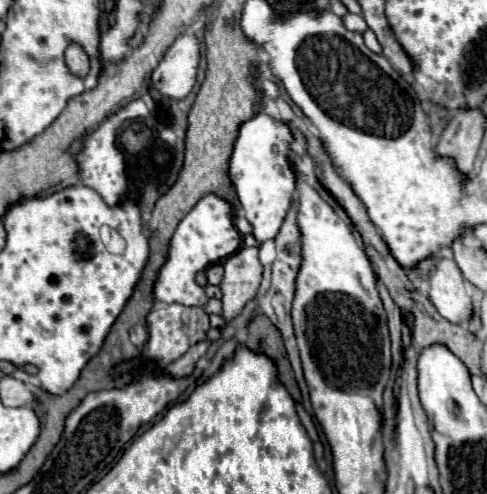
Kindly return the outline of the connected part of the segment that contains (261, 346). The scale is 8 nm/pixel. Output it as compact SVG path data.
M259 314L251 322L251 328L249 330L251 330L249 348L255 350L255 352L259 352L259 350L265 352L277 364L279 380L285 384L285 388L295 398L295 402L301 404L303 402L301 400L301 392L299 392L299 386L297 386L297 380L295 380L295 374L293 374L293 368L289 364L289 358L287 358L283 340L281 340L281 332L277 330L277 326L265 314Z

